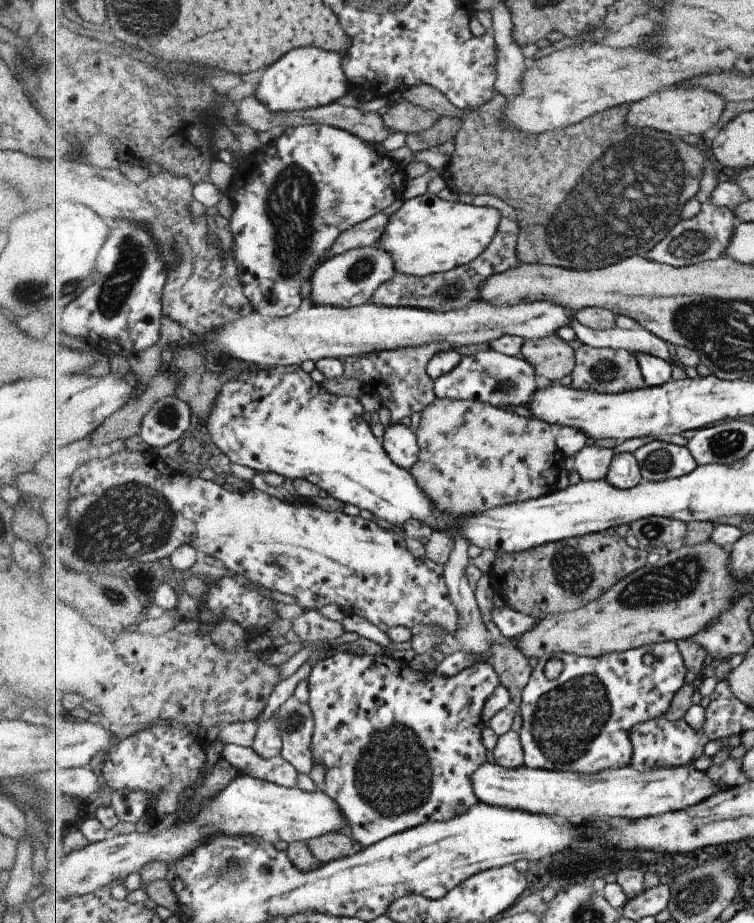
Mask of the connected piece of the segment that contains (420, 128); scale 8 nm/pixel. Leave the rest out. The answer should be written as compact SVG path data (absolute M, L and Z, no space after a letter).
M402 100L399 104L390 103L390 109L383 116L385 126L393 132L405 135L420 133L433 127L431 118L417 105Z

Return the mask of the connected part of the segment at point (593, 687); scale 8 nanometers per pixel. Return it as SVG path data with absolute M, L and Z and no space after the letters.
M675 641L598 657L566 652L560 652L555 657L563 662L563 672L557 679L549 680L545 676L547 658L541 658L525 687L520 706L524 718L520 737L524 744L526 765L532 769L593 774L628 767L634 755L631 732L637 725L667 714L677 691L685 684L688 670L680 646Z

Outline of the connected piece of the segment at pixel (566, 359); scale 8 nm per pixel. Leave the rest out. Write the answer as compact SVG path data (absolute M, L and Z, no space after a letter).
M557 334L542 339L526 339L522 357L533 365L541 380L549 382L563 380L576 367L576 350Z

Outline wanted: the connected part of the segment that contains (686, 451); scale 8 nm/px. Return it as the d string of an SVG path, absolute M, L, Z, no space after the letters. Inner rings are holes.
M651 441L633 453L647 481L679 478L691 474L700 465L688 446L663 441Z

